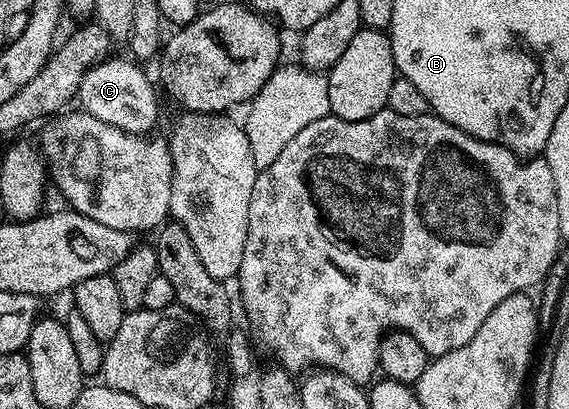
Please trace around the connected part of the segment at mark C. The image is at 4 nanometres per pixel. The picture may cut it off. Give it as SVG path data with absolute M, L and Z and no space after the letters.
M109 56L104 61L91 66L86 76L82 76L78 102L84 105L81 106L83 113L94 116L122 132L147 135L151 131L148 129L155 124L156 117L160 114L160 106L156 103L157 87L154 82L152 87L143 65L129 61Z

